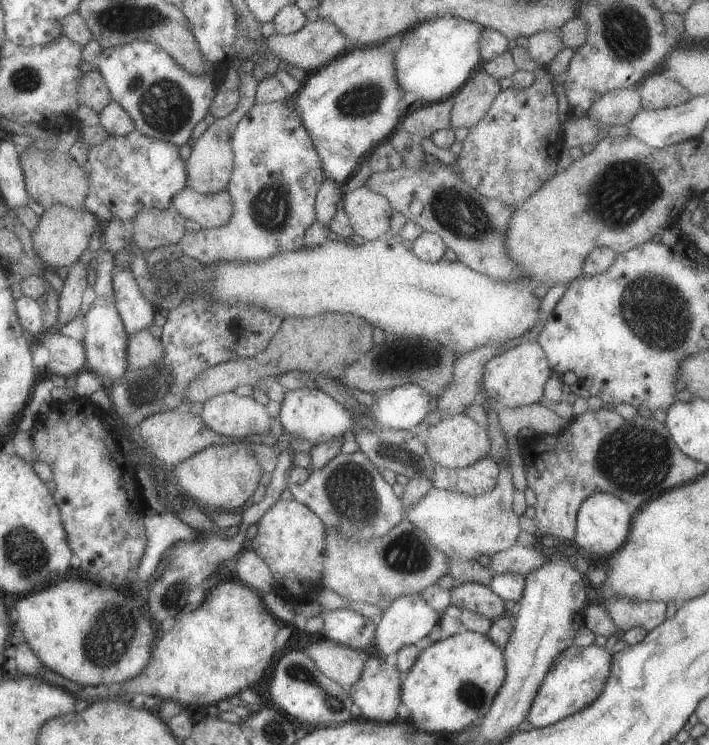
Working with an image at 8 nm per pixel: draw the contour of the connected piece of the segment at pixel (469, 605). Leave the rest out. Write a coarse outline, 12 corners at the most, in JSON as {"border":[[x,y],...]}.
{"border":[[481,583],[448,593],[453,610],[472,610],[490,620],[503,616],[503,599]]}

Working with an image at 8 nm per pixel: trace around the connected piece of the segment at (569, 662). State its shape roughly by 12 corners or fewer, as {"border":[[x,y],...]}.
{"border":[[571,645],[548,668],[527,711],[533,728],[591,704],[611,654]]}

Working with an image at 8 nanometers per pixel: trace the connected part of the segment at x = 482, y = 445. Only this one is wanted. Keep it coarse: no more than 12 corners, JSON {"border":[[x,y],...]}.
{"border":[[465,414],[432,424],[428,451],[464,469],[489,452],[487,432]]}

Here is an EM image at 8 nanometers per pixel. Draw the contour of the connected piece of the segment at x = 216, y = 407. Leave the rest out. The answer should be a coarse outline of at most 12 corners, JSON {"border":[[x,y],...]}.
{"border":[[233,391],[204,402],[201,415],[234,440],[287,431],[266,405]]}

